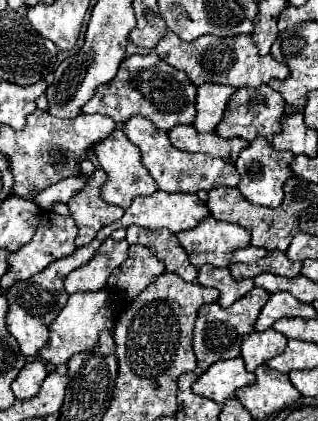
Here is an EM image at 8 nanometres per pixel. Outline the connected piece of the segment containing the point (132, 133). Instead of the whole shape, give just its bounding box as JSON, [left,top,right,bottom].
[123,117,239,193]

